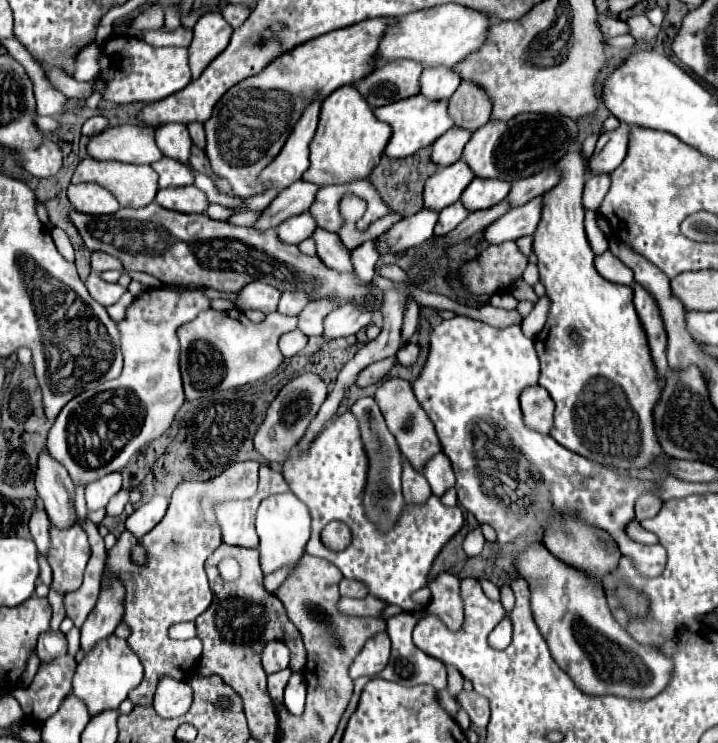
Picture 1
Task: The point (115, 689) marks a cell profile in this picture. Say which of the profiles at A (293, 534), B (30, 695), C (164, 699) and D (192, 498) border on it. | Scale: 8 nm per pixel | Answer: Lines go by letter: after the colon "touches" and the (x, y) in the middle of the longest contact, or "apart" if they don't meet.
A: apart
B: touches (72, 677)
C: apart
D: touches (141, 665)

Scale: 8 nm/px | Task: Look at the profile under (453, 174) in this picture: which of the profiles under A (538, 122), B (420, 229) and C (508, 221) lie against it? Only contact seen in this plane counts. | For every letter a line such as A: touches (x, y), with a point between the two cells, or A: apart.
A: touches (469, 166)
B: touches (431, 209)
C: apart

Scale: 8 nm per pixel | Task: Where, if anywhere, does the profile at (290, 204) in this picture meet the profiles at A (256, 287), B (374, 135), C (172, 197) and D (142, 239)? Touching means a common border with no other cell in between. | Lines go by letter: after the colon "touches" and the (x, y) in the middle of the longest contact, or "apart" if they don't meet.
A: apart
B: touches (311, 181)
C: apart
D: touches (264, 229)

